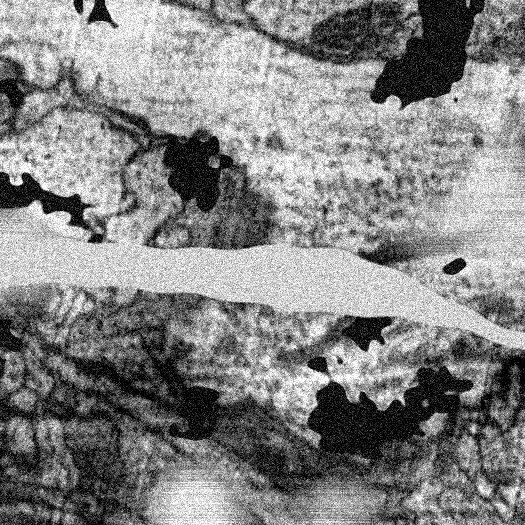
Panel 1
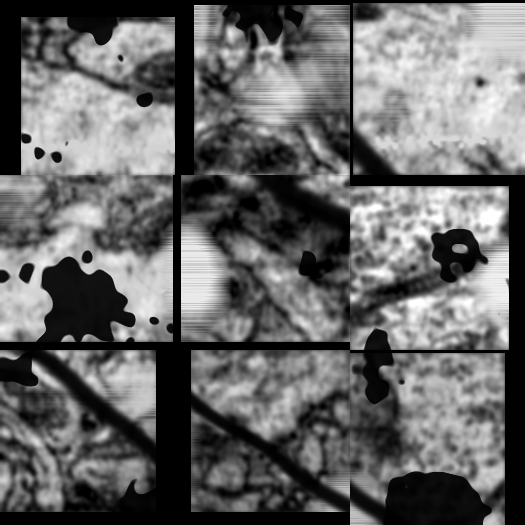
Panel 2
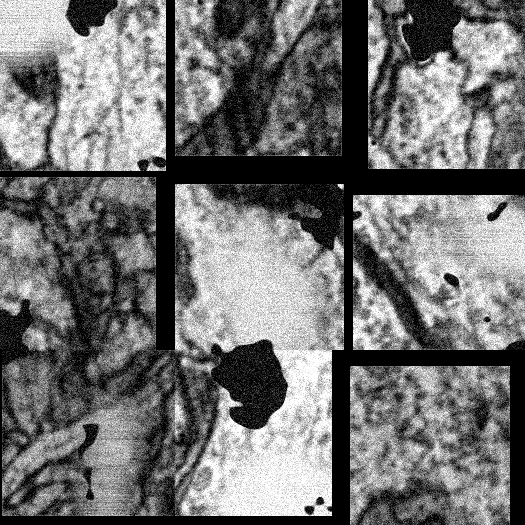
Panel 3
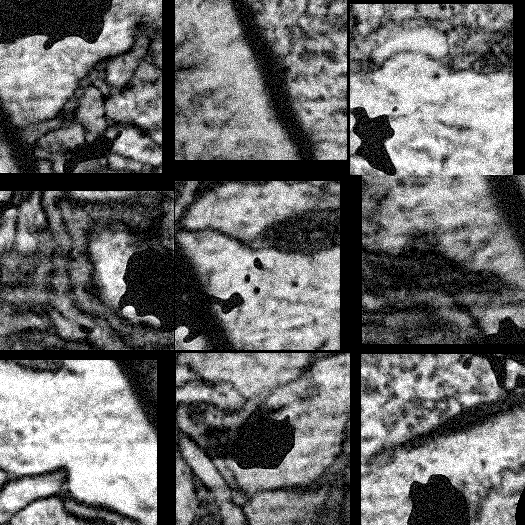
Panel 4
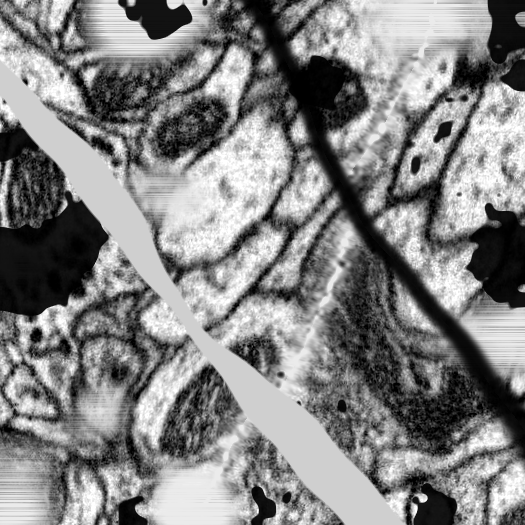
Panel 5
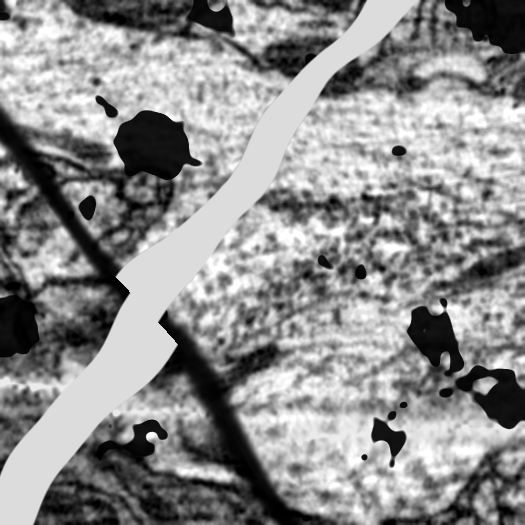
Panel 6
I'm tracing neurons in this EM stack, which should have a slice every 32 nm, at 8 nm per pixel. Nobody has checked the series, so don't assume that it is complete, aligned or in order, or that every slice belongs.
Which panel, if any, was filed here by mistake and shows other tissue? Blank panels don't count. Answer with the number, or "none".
5

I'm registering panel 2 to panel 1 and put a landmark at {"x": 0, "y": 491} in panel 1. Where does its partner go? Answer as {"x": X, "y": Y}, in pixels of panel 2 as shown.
{"x": 216, "y": 111}

